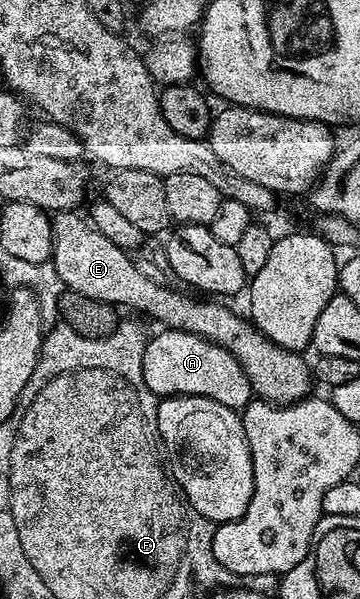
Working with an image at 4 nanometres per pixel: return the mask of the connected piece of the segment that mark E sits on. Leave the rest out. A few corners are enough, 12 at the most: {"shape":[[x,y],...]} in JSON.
{"shape":[[52,215],[65,290],[219,344],[254,395],[310,397],[311,366],[220,301],[148,278],[88,217]]}

